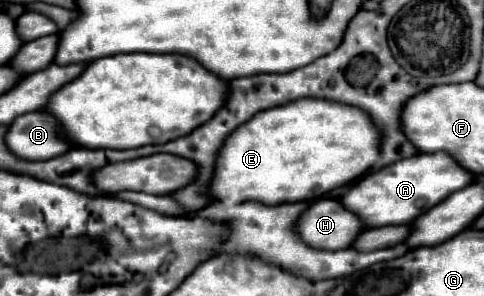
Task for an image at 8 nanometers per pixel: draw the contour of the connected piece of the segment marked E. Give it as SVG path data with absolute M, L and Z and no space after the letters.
M302 98L300 102L290 102L288 106L264 110L248 120L246 126L240 126L234 134L230 134L222 146L212 182L212 198L218 202L258 200L262 204L314 200L368 172L380 154L380 144L382 132L376 128L370 114L358 110L356 106Z

